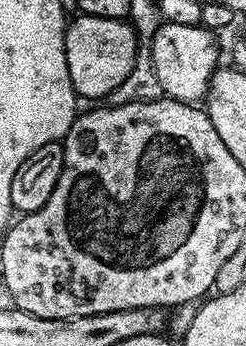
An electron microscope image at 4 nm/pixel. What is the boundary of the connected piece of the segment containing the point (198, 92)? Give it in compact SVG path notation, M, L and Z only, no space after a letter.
M163 23L153 36L152 52L155 75L159 78L164 95L171 100L196 105L209 95L209 80L219 67L217 39L201 24L191 26Z

